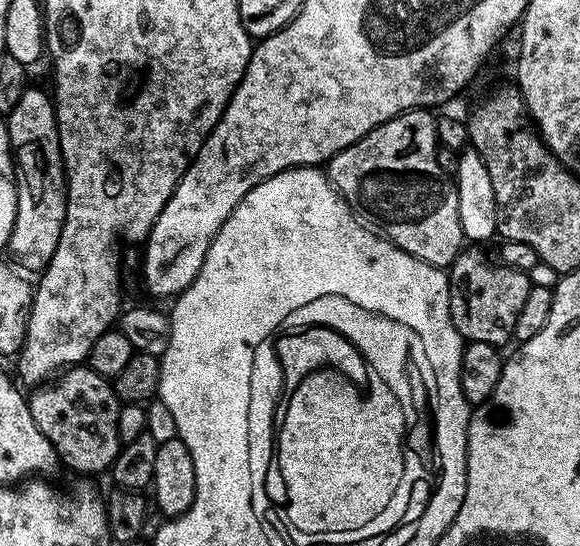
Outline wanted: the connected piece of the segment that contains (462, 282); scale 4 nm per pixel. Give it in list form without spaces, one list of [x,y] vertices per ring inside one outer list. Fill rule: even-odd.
[[[468,250],[461,251],[460,255],[456,257],[454,263],[450,266],[448,272],[448,293],[450,294],[450,318],[454,322],[454,326],[458,330],[458,334],[463,336],[468,342],[486,342],[487,344],[494,344],[497,346],[504,346],[507,340],[511,341],[514,337],[514,326],[518,322],[518,314],[522,314],[522,305],[526,302],[526,294],[530,294],[532,283],[529,280],[529,273],[522,270],[519,272],[516,268],[511,268],[508,264],[491,264],[486,257],[480,252],[468,252]]]

